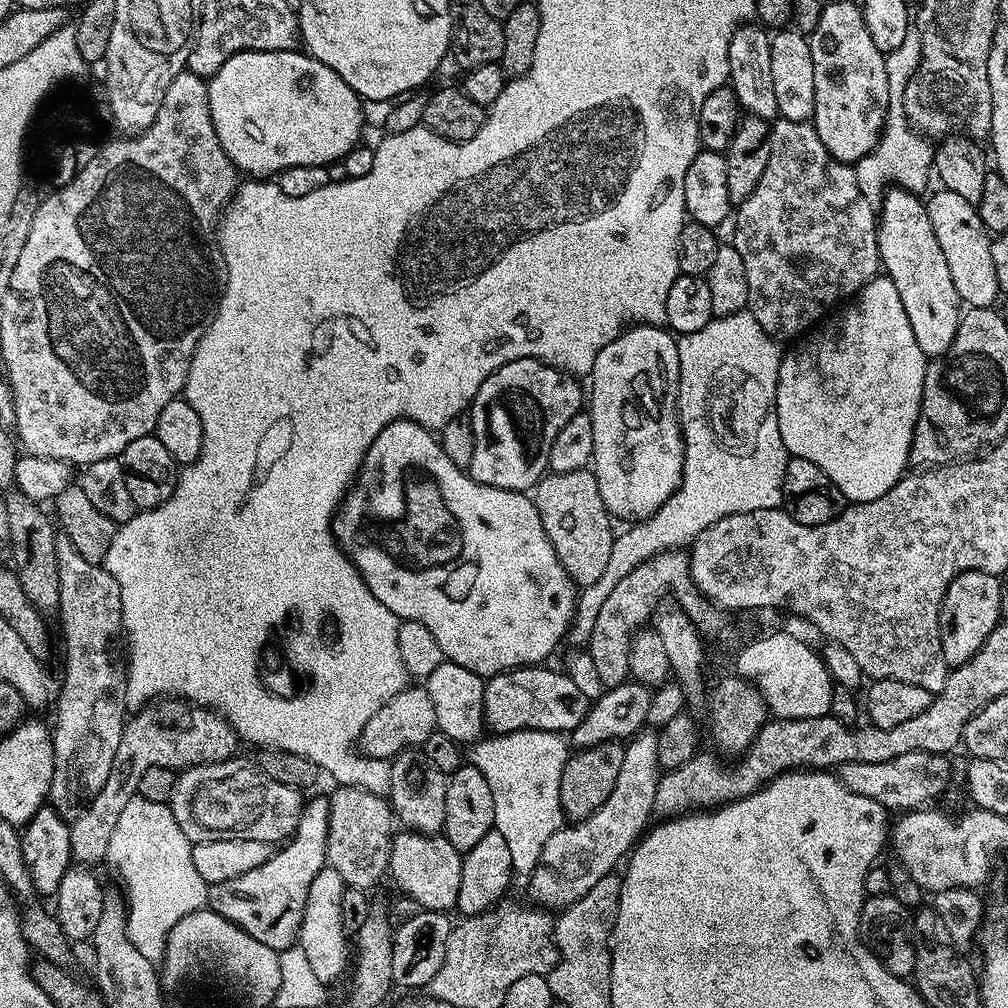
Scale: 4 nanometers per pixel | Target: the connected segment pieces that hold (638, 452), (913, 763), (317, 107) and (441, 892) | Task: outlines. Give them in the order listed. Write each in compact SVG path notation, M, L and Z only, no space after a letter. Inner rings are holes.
M637 324L628 326L621 331L618 338L609 340L608 344L598 354L590 373L592 392L590 388L590 415L594 422L594 454L592 455L591 471L596 473L598 490L602 493L602 502L606 502L608 515L617 521L639 522L651 518L659 507L676 490L683 478L684 440L679 418L679 360L677 337L667 327L654 324Z
M929 752L901 754L898 758L890 758L890 762L850 762L841 764L838 775L842 786L854 794L862 794L862 798L874 798L881 806L889 810L920 810L931 805L932 800L939 798L947 790L948 779L952 776L952 768L948 765L947 755L939 756Z
M307 51L239 52L234 54L234 58L226 61L211 76L207 81L207 85L210 118L214 122L214 130L218 134L218 142L222 142L222 150L226 150L226 154L235 168L241 173L249 172L252 175L249 177L272 178L290 166L327 166L334 164L343 161L344 155L361 143L360 131L364 128L364 112L360 109L360 104L362 105L361 97L357 96L350 86L346 86L346 82L342 82L342 78L338 78L338 74L334 74L334 70L330 70L330 66L318 62L312 56L309 56Z
M400 830L392 837L392 853L388 859L388 872L390 880L397 884L410 899L416 903L417 909L426 912L451 913L458 902L458 886L462 886L462 853L454 850L443 834L429 834L427 832L414 832Z

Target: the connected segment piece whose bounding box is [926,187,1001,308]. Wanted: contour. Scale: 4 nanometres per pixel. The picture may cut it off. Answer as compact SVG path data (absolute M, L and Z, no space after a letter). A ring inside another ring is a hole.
M941 187L932 197L927 197L926 207L930 226L934 226L934 238L938 238L938 246L942 246L942 255L946 257L946 267L950 270L950 282L954 282L954 290L958 290L961 305L968 308L991 308L1001 295L998 276L994 274L992 258L992 241L988 227L982 222L976 205L966 202L962 194L954 194L954 190Z

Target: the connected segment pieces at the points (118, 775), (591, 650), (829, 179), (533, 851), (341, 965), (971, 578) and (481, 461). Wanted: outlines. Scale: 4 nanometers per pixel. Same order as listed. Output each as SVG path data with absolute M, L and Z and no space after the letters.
M157 698L133 712L136 713L125 719L118 750L110 757L112 769L109 772L107 769L102 783L71 821L70 850L77 865L95 866L107 857L118 814L122 814L126 802L137 795L136 787L142 773L150 770L150 766L192 770L201 764L217 764L220 760L231 760L237 755L236 731L219 712L213 712L211 708L179 698Z
M684 550L660 552L650 557L622 579L610 598L606 598L602 610L598 610L598 622L594 622L594 634L586 642L586 651L605 686L623 684L629 679L632 638L653 619L658 608L656 599L666 595L675 584L689 579L688 557L689 553Z
M780 118L771 125L768 137L770 162L766 162L766 170L762 170L762 178L758 178L758 186L754 186L754 194L735 209L736 233L730 237L730 243L742 254L746 265L746 286L750 286L747 311L752 312L769 336L799 337L817 323L815 320L827 308L835 309L844 302L839 300L855 297L881 271L876 241L878 212L862 198L855 167L836 160L830 150L822 146L815 123Z
M520 729L496 734L492 739L492 768L484 768L490 794L494 794L494 826L510 849L513 873L531 874L539 865L542 846L565 823L560 805L562 770L570 744L559 732Z
M325 866L310 882L310 894L306 894L306 910L302 914L302 926L298 937L299 948L306 954L314 975L324 986L331 980L347 973L350 968L350 936L343 930L342 894L345 890L344 879L338 870Z
M964 572L950 582L938 613L938 631L942 642L942 654L949 669L959 664L970 662L974 654L986 642L986 638L997 624L1001 623L1000 615L1000 576L991 576L985 572Z
M527 356L506 362L482 386L478 386L478 394L470 405L470 419L474 430L474 458L470 458L467 473L479 484L494 486L511 492L527 493L535 489L536 484L549 471L548 459L550 446L554 446L554 438L558 438L558 430L574 418L585 407L586 392L580 389L581 381L570 376L559 368L551 368L540 360Z

